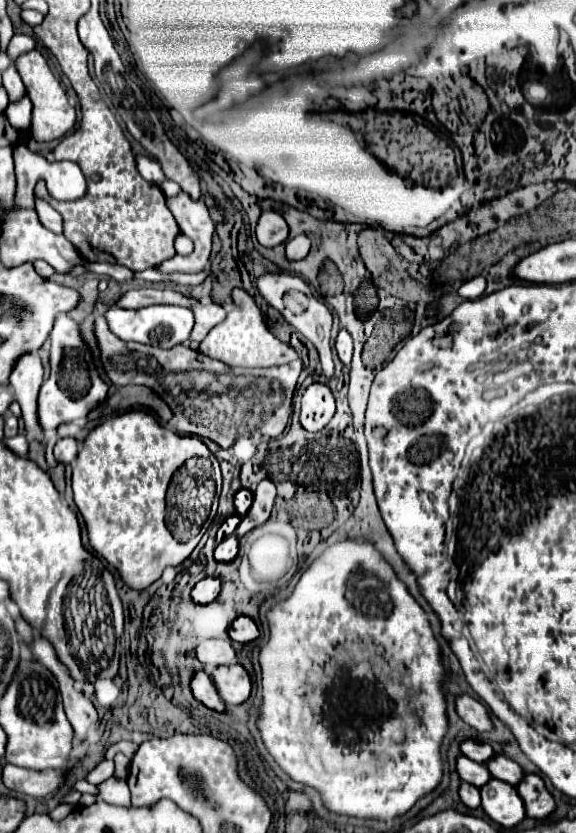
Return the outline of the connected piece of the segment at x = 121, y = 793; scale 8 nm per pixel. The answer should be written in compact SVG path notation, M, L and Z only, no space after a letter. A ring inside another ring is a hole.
M109 778L107 782L103 782L99 786L101 794L99 798L109 802L109 804L117 804L117 806L125 806L125 808L133 808L131 804L131 794L129 794L129 788L127 788L127 782L123 780L117 780L117 778Z

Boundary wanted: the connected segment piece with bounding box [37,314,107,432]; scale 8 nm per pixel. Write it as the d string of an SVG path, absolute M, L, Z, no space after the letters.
M57 314L51 330L51 376L43 382L37 400L37 418L43 432L59 428L63 422L87 418L87 414L105 400L107 384L91 366L87 346L79 336L79 326L67 314Z

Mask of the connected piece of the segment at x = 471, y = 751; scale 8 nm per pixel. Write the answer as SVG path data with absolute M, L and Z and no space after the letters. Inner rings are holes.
M465 740L461 744L461 752L477 764L485 764L495 756L493 748L487 742L475 742L475 740Z

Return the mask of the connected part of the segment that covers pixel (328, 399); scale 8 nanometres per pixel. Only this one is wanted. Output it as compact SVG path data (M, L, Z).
M313 382L301 400L301 416L299 422L307 432L319 432L327 426L327 422L335 414L335 400L331 390L325 384Z

